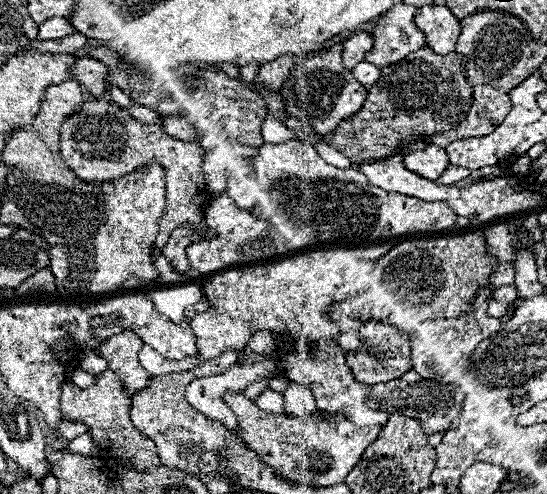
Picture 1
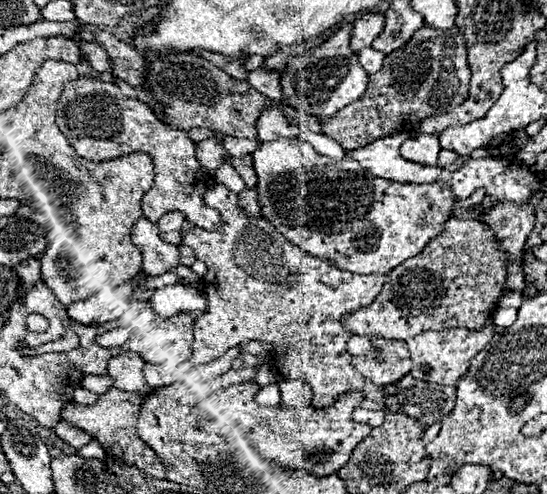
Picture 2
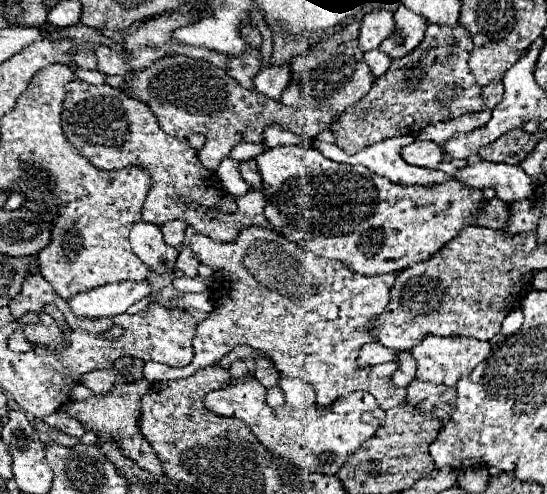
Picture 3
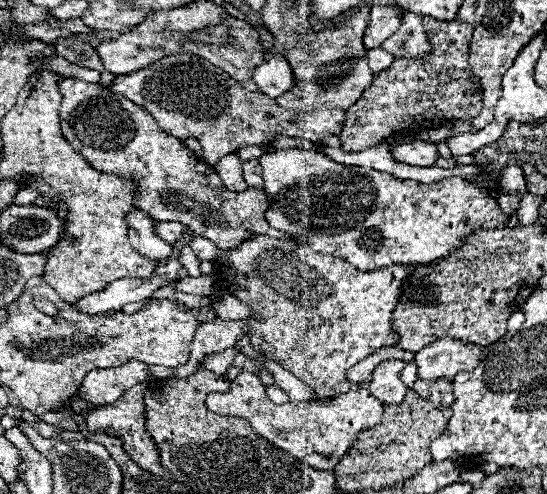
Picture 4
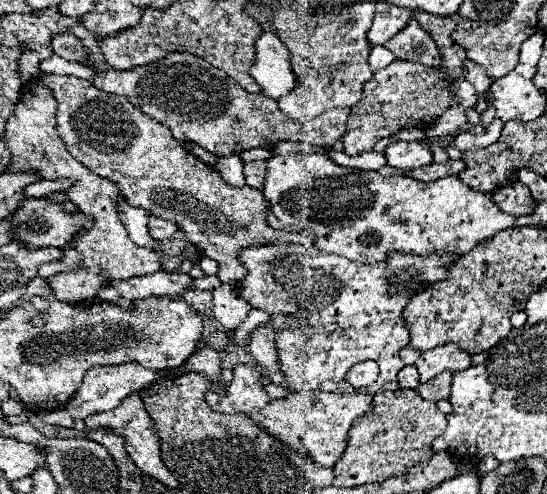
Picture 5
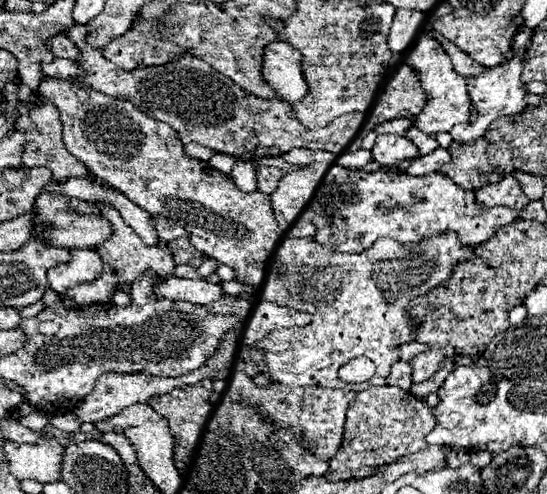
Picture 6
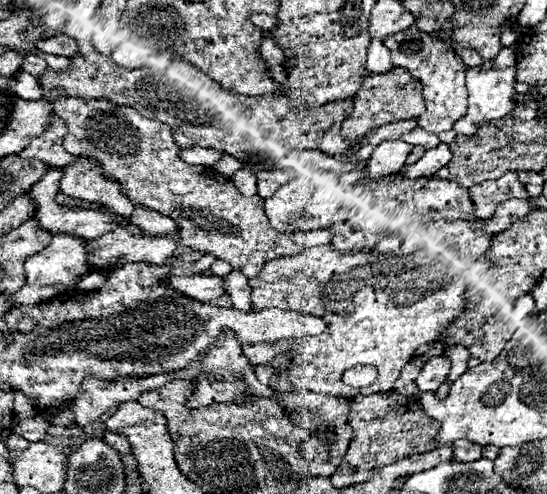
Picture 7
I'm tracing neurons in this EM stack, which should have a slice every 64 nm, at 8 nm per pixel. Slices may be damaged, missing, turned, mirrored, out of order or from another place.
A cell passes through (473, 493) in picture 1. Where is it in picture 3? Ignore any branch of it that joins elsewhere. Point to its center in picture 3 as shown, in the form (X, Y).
(475, 481)

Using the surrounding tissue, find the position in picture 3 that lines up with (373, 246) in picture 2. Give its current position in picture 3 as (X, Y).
(377, 251)

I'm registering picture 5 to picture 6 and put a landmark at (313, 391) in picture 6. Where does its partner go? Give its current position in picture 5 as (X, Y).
(320, 395)

